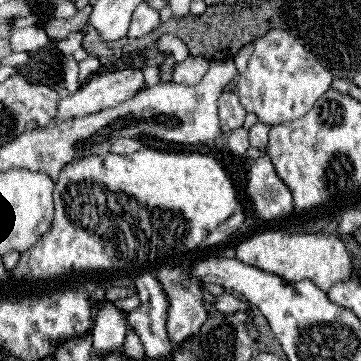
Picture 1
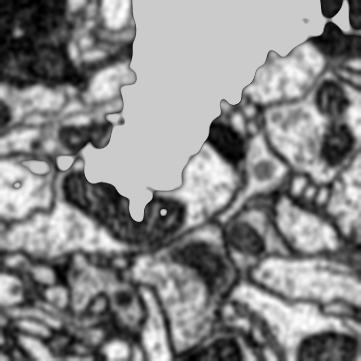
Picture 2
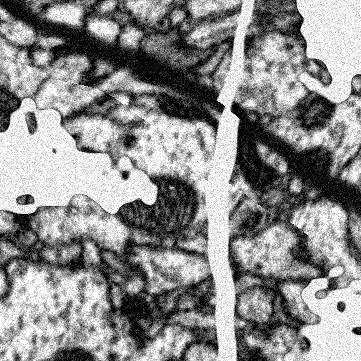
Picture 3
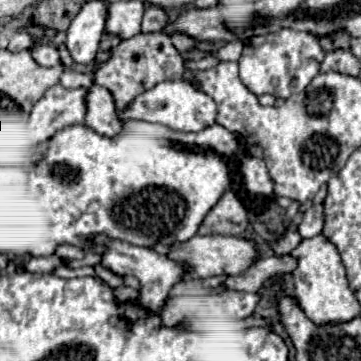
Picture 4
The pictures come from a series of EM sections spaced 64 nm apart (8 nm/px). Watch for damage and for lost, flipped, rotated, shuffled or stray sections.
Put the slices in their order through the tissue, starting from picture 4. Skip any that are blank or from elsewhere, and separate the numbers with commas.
4, 3, 1, 2

